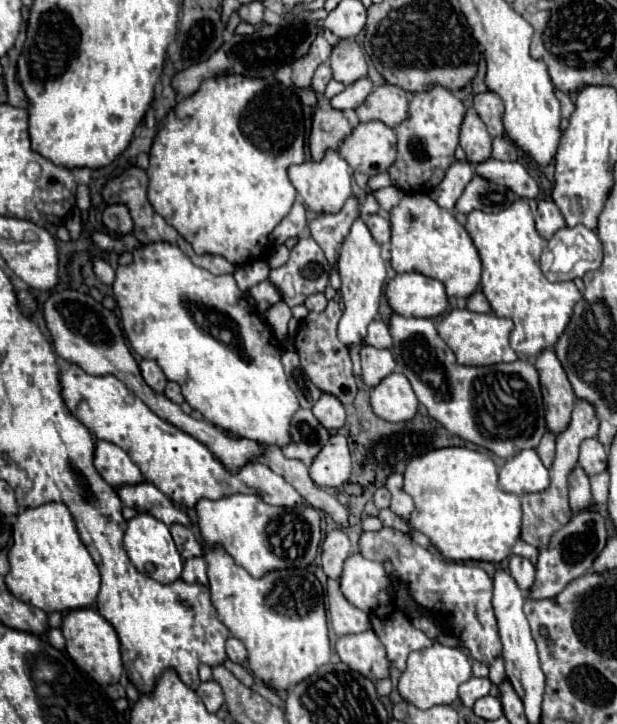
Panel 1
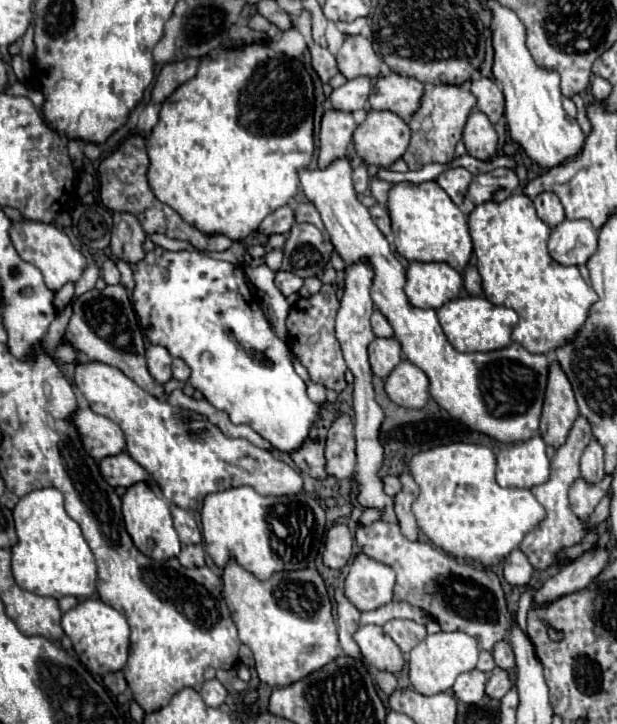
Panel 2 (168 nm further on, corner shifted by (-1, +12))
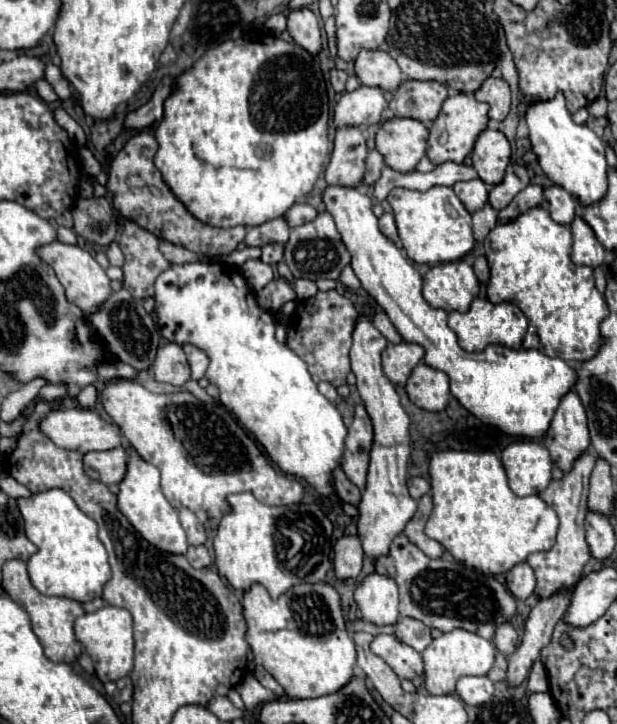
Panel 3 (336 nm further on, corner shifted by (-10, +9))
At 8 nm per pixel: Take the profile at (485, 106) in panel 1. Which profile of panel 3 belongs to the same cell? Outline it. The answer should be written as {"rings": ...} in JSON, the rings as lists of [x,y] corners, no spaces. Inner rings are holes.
{"rings":[[[488,77],[476,91],[476,99],[490,105],[490,119],[502,121],[510,111],[510,87],[504,79]]]}

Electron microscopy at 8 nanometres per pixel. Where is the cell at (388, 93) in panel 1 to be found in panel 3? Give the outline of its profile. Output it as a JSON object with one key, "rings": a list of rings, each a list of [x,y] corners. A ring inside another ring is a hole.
{"rings":[[[404,81],[390,101],[396,117],[434,121],[440,113],[448,89],[438,81]]]}

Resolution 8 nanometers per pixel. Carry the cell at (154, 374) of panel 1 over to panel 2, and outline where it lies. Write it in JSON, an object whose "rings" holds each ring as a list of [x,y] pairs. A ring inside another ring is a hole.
{"rings":[[[151,344],[147,348],[145,356],[147,356],[147,366],[149,366],[151,376],[159,384],[167,384],[171,380],[171,362],[173,362],[173,358],[169,356],[169,352],[163,346]]]}

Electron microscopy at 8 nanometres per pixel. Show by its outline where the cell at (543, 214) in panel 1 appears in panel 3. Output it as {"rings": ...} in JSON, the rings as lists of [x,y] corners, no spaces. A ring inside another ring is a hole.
{"rings":[[[552,185],[544,191],[544,197],[548,201],[548,211],[550,211],[550,217],[556,221],[556,223],[562,223],[562,225],[570,225],[572,219],[574,219],[574,209],[576,209],[576,201],[574,197],[558,187],[558,185]]]}

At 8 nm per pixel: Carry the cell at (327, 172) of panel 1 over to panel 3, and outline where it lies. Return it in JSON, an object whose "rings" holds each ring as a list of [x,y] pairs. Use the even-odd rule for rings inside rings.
{"rings":[[[328,187],[324,191],[324,205],[326,211],[332,215],[338,233],[342,235],[344,245],[348,247],[350,255],[352,255],[352,269],[356,273],[356,277],[360,279],[362,287],[370,293],[370,297],[386,311],[386,315],[390,317],[390,321],[394,323],[396,331],[402,335],[404,341],[408,343],[418,343],[424,347],[426,355],[424,361],[426,365],[444,371],[450,377],[450,391],[452,395],[470,411],[474,413],[480,421],[496,425],[500,431],[508,433],[508,435],[518,435],[518,437],[542,437],[548,427],[550,421],[556,413],[556,407],[560,405],[560,399],[574,391],[576,381],[578,381],[578,371],[568,365],[564,359],[558,357],[548,357],[538,349],[508,349],[508,347],[500,347],[500,345],[490,345],[484,351],[478,353],[468,353],[464,351],[458,341],[456,341],[456,333],[448,327],[448,313],[444,309],[434,309],[426,303],[426,299],[422,297],[422,277],[420,273],[412,267],[412,263],[408,263],[408,259],[404,257],[404,253],[390,241],[386,239],[380,229],[378,229],[378,219],[372,213],[372,203],[370,197],[362,191],[362,189],[350,189],[350,187]]]}

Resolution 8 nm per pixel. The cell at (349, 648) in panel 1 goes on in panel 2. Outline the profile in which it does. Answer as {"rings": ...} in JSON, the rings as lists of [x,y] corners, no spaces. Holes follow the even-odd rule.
{"rings":[[[359,626],[353,640],[361,648],[363,660],[369,666],[387,672],[399,672],[403,668],[405,660],[399,646],[383,632],[381,626]]]}

